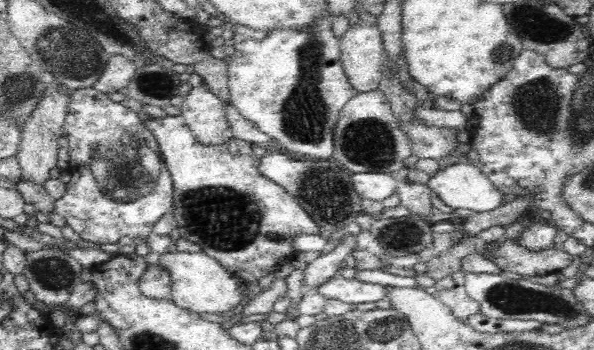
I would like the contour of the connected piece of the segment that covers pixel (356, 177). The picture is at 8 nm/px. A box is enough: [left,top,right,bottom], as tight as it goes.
[352,172,399,203]

